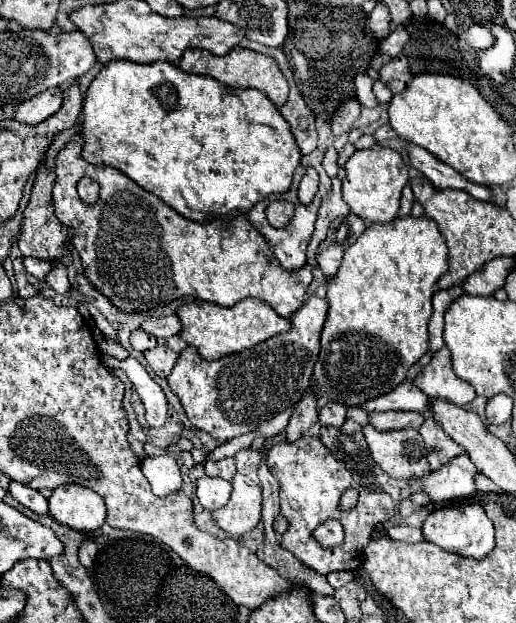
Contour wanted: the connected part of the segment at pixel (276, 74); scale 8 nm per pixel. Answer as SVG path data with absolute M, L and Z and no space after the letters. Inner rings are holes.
M188 49L182 55L178 67L182 71L186 71L186 73L198 73L198 75L214 77L216 81L220 81L224 85L230 85L230 87L238 87L238 89L252 87L252 89L258 89L258 91L266 93L266 97L276 107L282 107L286 103L286 97L288 97L288 83L286 83L286 77L282 75L278 63L272 57L256 53L256 51L250 51L250 49L234 49L234 51L230 51L224 57L210 55L204 49Z

